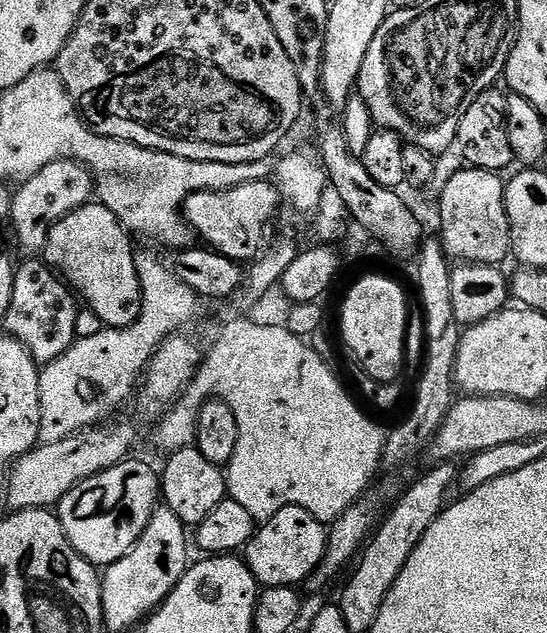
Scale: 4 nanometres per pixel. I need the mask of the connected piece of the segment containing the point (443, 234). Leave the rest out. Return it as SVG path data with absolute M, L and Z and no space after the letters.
M465 167L446 183L444 189L439 190L440 233L438 232L438 240L444 246L444 251L449 258L460 263L499 266L500 260L504 256L506 258L509 256L512 236L504 206L506 181L502 178L500 173Z

